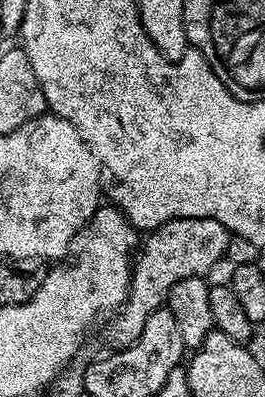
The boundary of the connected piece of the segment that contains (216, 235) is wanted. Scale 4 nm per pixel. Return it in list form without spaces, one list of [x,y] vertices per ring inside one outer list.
[[[173,217],[161,220],[157,225],[160,226],[145,241],[143,238],[135,254],[128,300],[107,322],[108,341],[116,349],[125,349],[126,346],[133,345],[138,335],[142,335],[146,319],[150,319],[155,309],[161,308],[167,302],[174,283],[182,283],[182,279],[208,275],[208,272],[223,259],[224,252],[228,249],[228,240],[230,240],[228,229],[209,217],[194,219]]]

